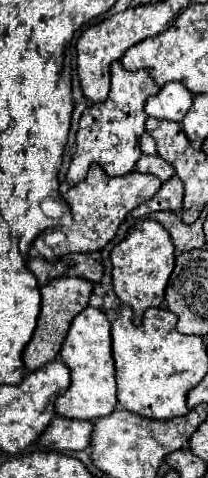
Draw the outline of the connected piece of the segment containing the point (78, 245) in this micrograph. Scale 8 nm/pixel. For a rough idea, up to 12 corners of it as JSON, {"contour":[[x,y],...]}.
{"contour":[[158,154],[112,178],[92,164],[62,198],[68,240],[34,248],[48,260],[102,250],[126,216],[176,172]]}

